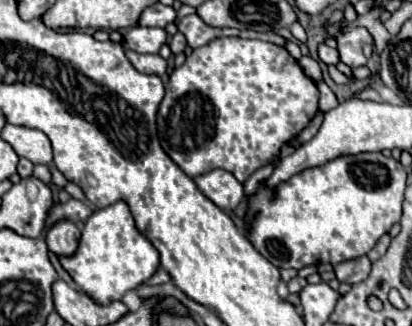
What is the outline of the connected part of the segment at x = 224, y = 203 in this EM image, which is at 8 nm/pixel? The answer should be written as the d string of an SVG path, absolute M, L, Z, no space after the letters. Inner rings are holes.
M213 169L205 175L195 177L193 181L203 191L203 195L207 195L217 207L225 211L233 211L243 199L243 185L229 171Z

